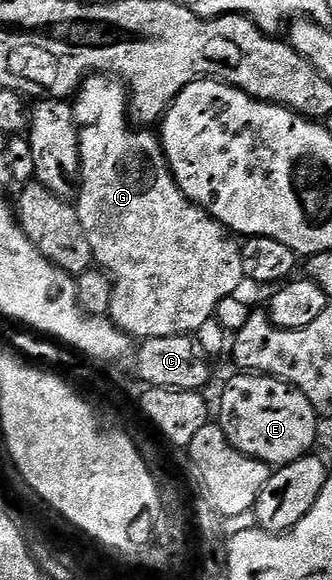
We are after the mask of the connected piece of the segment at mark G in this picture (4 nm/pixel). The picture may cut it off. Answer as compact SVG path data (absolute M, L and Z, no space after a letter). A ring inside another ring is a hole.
M92 73L86 76L79 84L79 90L73 99L73 106L75 108L75 124L79 127L80 184L77 210L81 226L88 235L89 245L92 246L94 262L114 279L114 295L109 312L111 322L119 330L139 341L153 337L173 337L174 335L191 335L199 332L201 325L205 325L205 321L213 318L217 305L222 299L236 294L239 291L238 287L244 286L245 280L239 252L240 244L237 242L236 236L203 208L198 207L193 201L189 201L185 197L185 193L181 193L181 189L171 175L167 159L163 155L163 145L159 142L158 134L151 129L132 129L129 126L129 92L122 79L110 73Z

